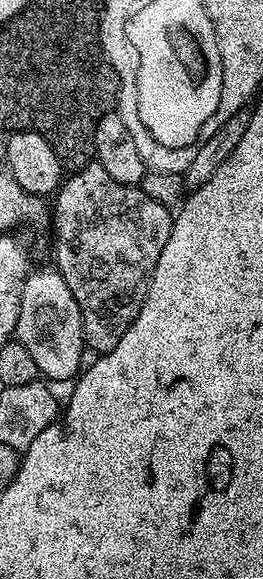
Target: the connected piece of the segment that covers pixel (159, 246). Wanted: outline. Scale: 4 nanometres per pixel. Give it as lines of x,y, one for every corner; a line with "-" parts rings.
98,162
88,163
80,171
69,174
61,182
54,202
56,216
52,219
52,251
56,254
55,270
59,271
66,285
70,285
74,301
78,301
84,345
98,349
100,355
108,355
110,349
122,341
126,329
134,325
142,301
146,301
154,277
154,265
158,265
158,257
162,249
166,249
166,241
170,241
173,212
166,205
158,205
154,197
146,197
138,185
114,181
114,177
110,177

